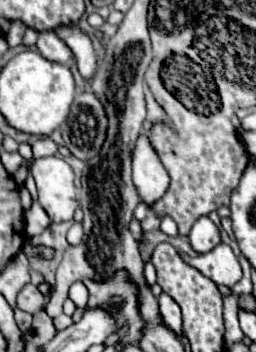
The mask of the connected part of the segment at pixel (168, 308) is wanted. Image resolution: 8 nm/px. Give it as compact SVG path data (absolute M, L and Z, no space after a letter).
M161 292L159 306L161 306L161 314L163 314L163 320L167 322L167 326L171 326L171 330L175 330L181 336L181 310L179 310L177 302L171 296L167 296L165 292Z

